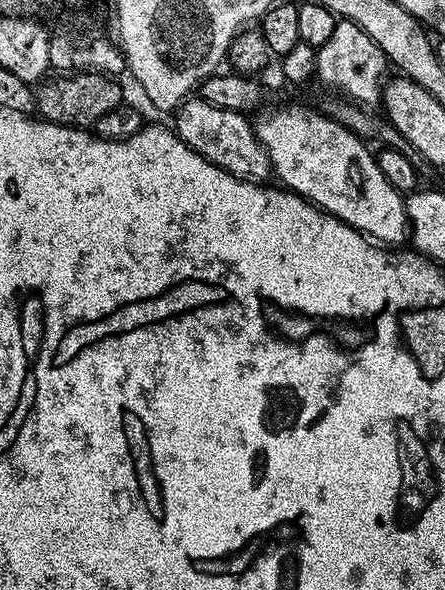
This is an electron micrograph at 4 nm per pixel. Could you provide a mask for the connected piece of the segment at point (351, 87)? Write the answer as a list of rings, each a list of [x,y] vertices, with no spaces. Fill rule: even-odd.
[[[343,18],[337,19],[334,34],[330,34],[330,42],[326,42],[316,52],[315,75],[320,76],[322,83],[341,88],[360,104],[381,103],[386,77],[389,75],[388,68],[390,69],[388,57],[370,38],[370,34],[363,32],[354,22]]]

